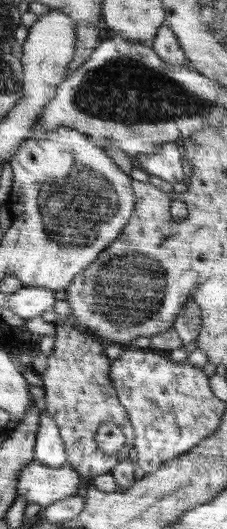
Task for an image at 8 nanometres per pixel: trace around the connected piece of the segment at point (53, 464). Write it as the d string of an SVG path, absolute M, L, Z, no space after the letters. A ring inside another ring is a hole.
M42 412L35 446L34 461L40 462L47 468L59 468L66 465L66 448L59 434L56 422Z

